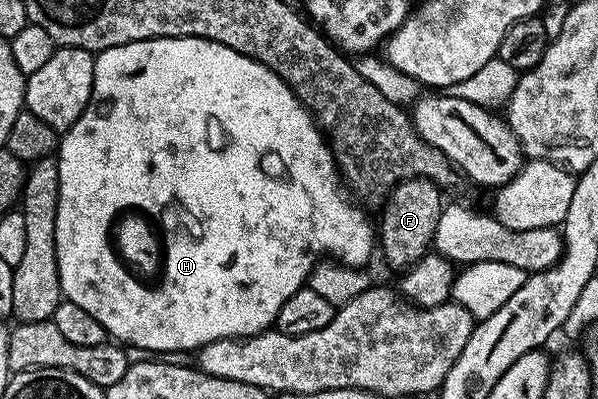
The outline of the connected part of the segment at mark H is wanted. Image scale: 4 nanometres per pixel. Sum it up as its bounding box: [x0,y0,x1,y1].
[55,36,379,354]

